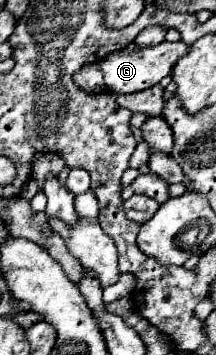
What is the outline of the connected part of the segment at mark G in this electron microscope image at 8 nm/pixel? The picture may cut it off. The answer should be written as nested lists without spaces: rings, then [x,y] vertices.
[[[163,41],[155,47],[141,47],[141,49],[135,49],[139,45],[131,43],[127,47],[133,47],[133,49],[115,51],[111,55],[107,55],[103,61],[99,61],[99,67],[105,73],[105,83],[113,93],[137,93],[137,91],[157,85],[163,77],[169,77],[173,73],[177,59],[183,57],[185,53],[189,53],[189,45],[183,41],[177,41],[177,43]]]

